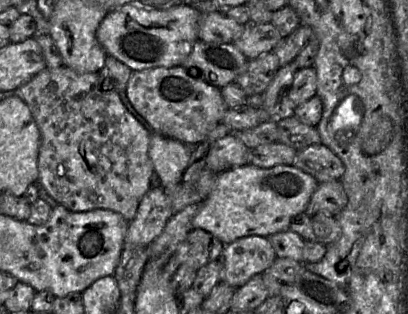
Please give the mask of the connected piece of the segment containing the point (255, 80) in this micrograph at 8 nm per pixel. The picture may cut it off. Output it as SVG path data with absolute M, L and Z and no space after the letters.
M275 51L247 61L235 80L247 96L262 94L273 81L280 65Z

